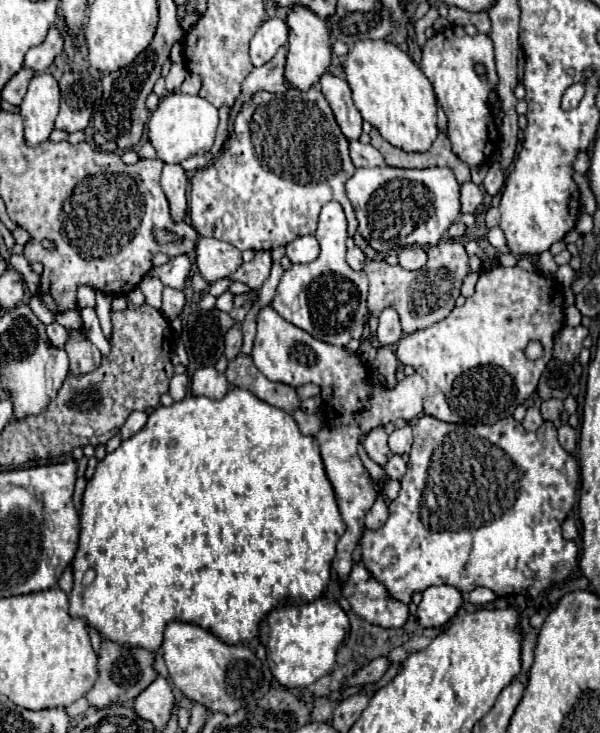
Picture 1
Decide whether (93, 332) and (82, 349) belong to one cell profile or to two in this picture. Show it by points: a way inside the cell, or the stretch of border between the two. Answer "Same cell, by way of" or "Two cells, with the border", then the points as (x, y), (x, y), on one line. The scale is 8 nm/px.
Two cells, with the border (83, 329), (86, 338), (88, 338), (88, 340), (92, 342), (92, 344), (94, 344), (94, 346), (96, 346), (98, 350), (100, 350), (102, 355)

